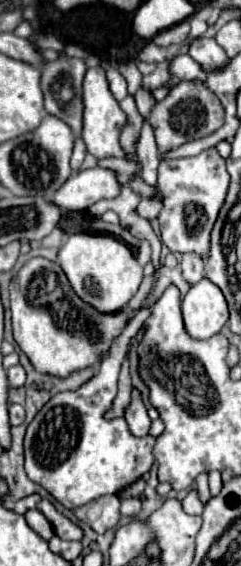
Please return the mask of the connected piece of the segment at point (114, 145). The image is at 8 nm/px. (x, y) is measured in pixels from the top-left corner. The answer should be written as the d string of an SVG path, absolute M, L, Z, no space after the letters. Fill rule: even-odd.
M90 67L86 71L84 79L84 129L82 129L82 141L88 147L88 153L92 153L96 159L108 159L108 157L124 157L128 155L120 145L120 133L124 125L128 123L128 115L120 109L118 101L112 97L110 91L100 91L100 83L108 83L102 67Z

